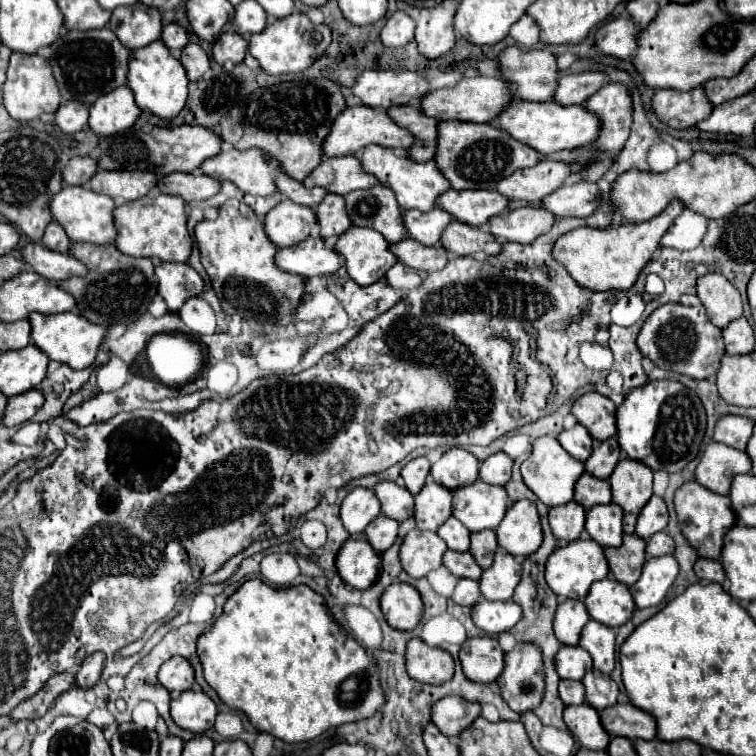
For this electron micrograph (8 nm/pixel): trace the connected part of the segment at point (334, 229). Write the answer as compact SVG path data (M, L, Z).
M326 195L324 201L318 205L318 221L320 221L320 235L324 239L332 235L346 233L352 223L350 217L346 217L346 201L342 195Z

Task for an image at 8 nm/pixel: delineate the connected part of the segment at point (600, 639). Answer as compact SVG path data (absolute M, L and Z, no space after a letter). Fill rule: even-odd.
M588 621L580 635L580 647L586 649L594 661L594 669L610 675L616 663L616 647L614 647L614 631L602 623Z

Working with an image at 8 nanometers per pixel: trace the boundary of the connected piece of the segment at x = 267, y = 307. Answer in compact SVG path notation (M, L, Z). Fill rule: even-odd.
M230 199L218 211L214 221L204 219L194 229L200 261L210 275L216 297L228 315L240 315L246 321L260 321L270 327L270 321L284 319L292 315L306 293L308 279L300 275L290 275L280 267L274 267L274 255L278 247L266 239L262 231L262 221L238 199Z

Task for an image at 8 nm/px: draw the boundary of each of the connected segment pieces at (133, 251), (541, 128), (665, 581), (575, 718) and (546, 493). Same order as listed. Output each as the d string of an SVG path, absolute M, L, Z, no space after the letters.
M154 191L142 199L122 203L114 211L118 237L116 247L132 257L158 257L162 261L188 263L192 251L192 237L188 233L186 201Z
M514 99L494 121L492 125L508 131L514 139L534 147L542 155L552 155L560 149L578 149L592 145L598 139L600 119L592 111L586 111L582 105L560 105L554 101L534 103L524 99Z
M672 555L648 559L644 563L644 569L642 569L638 583L634 583L630 587L630 593L636 601L636 607L644 609L644 607L660 605L664 601L670 585L674 583L676 575L678 575L678 563Z
M586 703L578 707L566 707L564 709L564 721L574 735L574 739L586 747L586 749L596 749L604 751L610 743L610 735L602 729L598 711Z
M538 437L534 441L534 445L532 445L530 457L522 463L520 471L522 471L524 483L534 491L534 495L544 505L556 507L556 505L564 505L564 503L572 501L574 483L584 473L584 463L576 461L574 457L570 457L556 439L552 439L552 437Z

